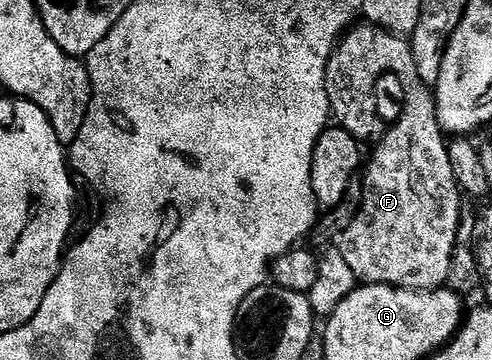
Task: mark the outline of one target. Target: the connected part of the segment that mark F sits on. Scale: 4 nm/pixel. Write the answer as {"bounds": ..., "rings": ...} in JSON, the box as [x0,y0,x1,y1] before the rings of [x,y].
{"bounds":[324,27,462,292],"rings":[[[378,27],[368,30],[372,32],[366,33],[365,36],[356,31],[349,30],[344,33],[326,66],[324,89],[328,95],[331,119],[356,140],[367,142],[372,136],[372,127],[378,124],[375,84],[380,76],[386,74],[400,78],[405,90],[405,106],[401,117],[381,138],[372,161],[369,164],[367,161],[363,169],[364,197],[361,208],[350,228],[340,237],[338,249],[356,275],[357,281],[365,284],[389,284],[391,288],[413,288],[416,292],[431,292],[432,289],[443,288],[449,283],[452,255],[458,250],[456,235],[460,228],[462,207],[462,193],[454,178],[446,136],[438,122],[435,93],[419,77],[411,43],[403,35]]]}

